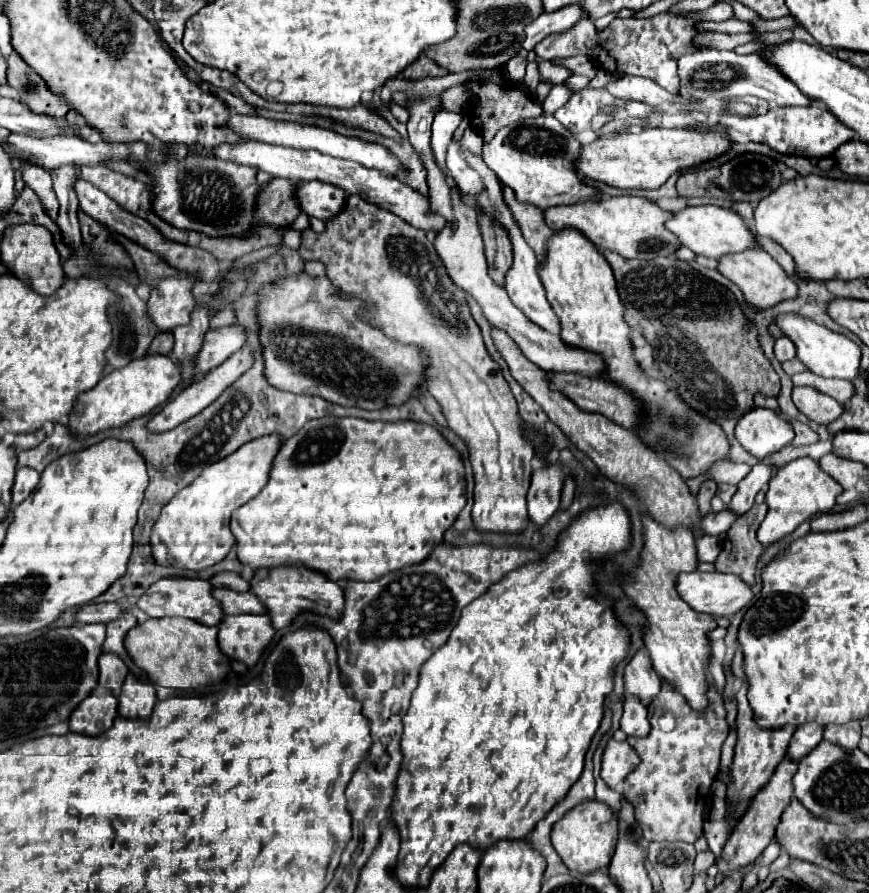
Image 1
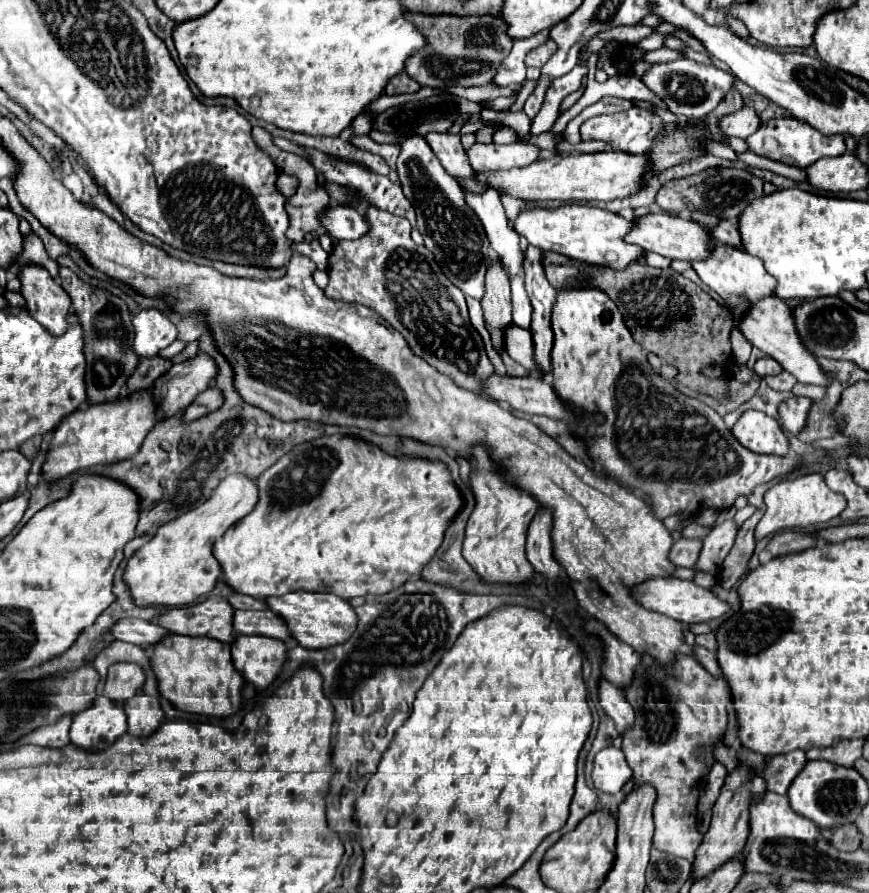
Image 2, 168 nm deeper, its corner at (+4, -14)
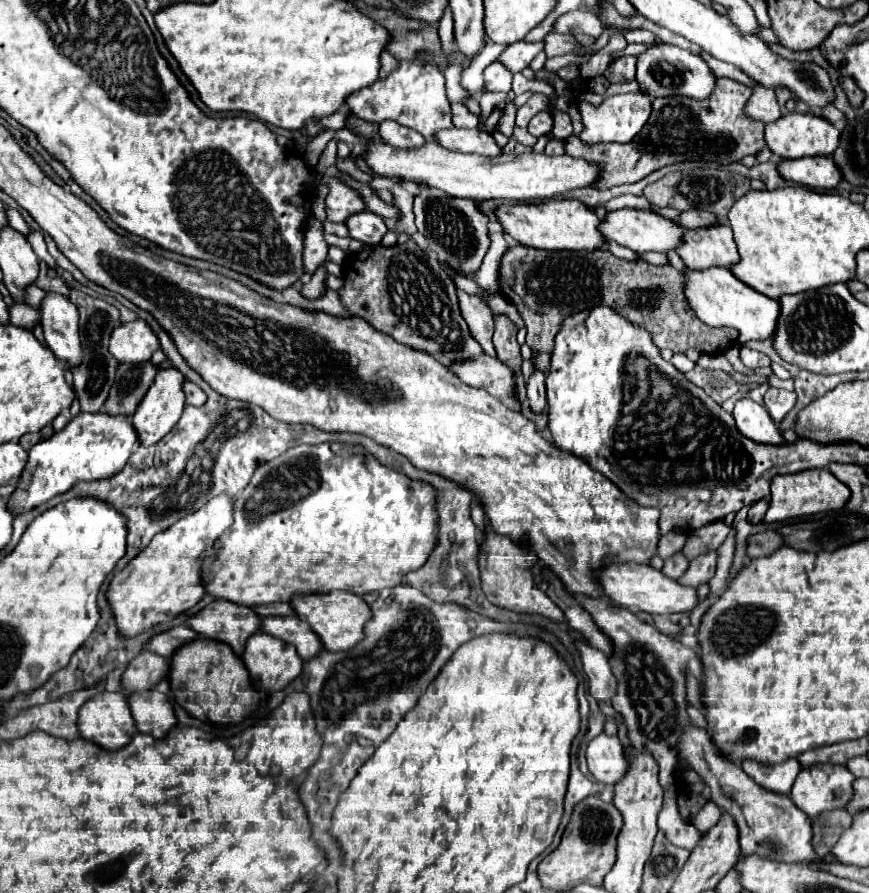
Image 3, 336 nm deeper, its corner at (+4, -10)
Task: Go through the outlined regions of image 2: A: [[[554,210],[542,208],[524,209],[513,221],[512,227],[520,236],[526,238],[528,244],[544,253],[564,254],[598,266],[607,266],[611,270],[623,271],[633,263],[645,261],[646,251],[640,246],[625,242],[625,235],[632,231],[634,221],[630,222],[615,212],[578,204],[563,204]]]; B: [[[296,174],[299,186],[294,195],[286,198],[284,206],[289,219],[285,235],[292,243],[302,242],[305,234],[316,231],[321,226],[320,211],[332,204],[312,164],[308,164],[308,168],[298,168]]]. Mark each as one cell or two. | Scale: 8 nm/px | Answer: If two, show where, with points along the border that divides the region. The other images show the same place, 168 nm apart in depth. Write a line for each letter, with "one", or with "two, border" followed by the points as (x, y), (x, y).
A: one
B: one

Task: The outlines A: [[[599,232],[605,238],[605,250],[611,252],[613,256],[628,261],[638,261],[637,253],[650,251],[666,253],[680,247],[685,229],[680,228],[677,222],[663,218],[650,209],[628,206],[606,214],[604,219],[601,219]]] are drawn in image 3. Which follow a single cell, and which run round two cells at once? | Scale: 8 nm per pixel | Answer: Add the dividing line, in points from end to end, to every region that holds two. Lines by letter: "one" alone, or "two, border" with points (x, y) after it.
A: two, border (605, 240), (615, 241), (636, 253)

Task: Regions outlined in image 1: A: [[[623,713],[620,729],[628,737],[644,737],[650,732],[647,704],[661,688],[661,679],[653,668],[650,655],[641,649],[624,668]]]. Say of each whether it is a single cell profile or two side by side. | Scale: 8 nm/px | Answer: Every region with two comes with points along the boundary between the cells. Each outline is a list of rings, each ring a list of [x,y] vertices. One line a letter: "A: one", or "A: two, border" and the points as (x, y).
A: two, border (625, 691), (634, 693), (646, 705)

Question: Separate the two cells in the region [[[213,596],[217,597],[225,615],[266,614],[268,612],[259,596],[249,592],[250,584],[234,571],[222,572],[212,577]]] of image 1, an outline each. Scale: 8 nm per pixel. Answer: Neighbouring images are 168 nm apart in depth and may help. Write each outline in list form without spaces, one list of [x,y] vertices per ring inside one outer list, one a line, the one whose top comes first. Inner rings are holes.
[[[234,571],[222,572],[212,577],[209,582],[215,588],[231,588],[237,591],[249,591],[250,584]]]
[[[215,588],[217,597],[225,615],[266,614],[268,612],[259,596],[249,591],[237,591],[231,588]]]

